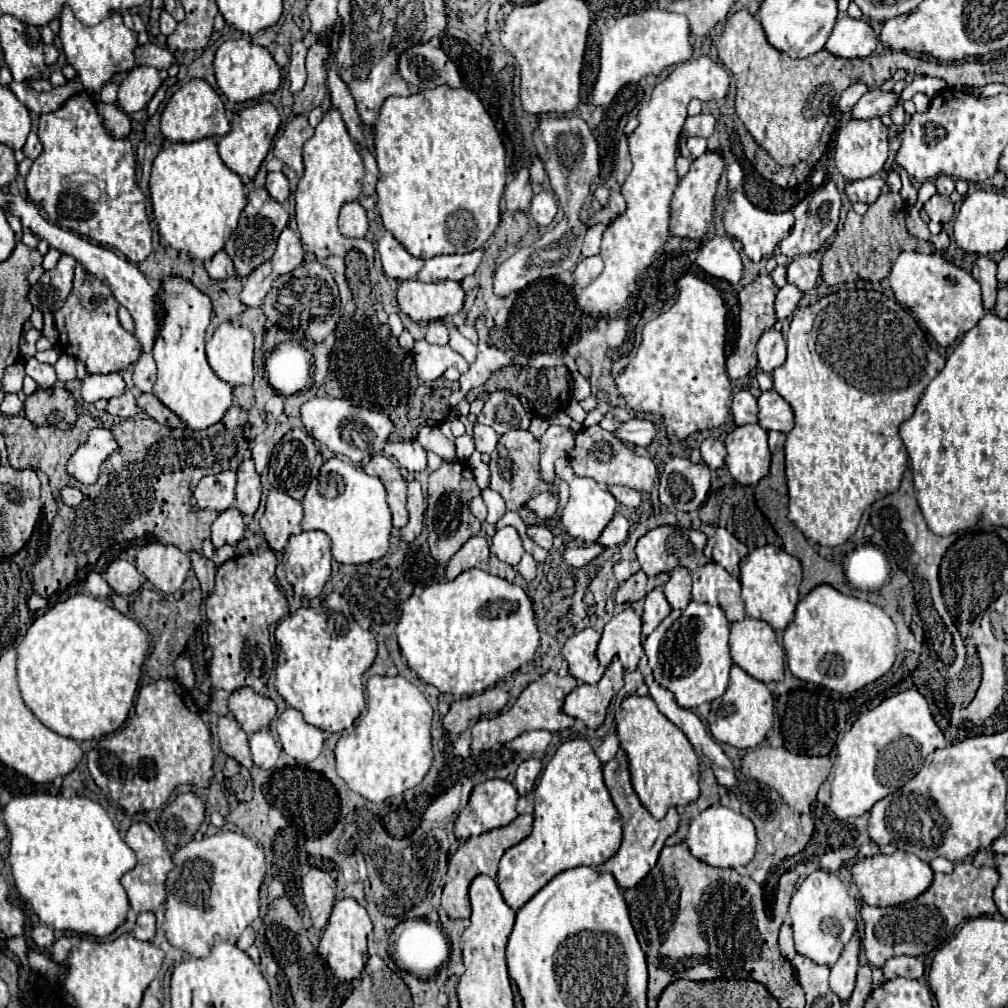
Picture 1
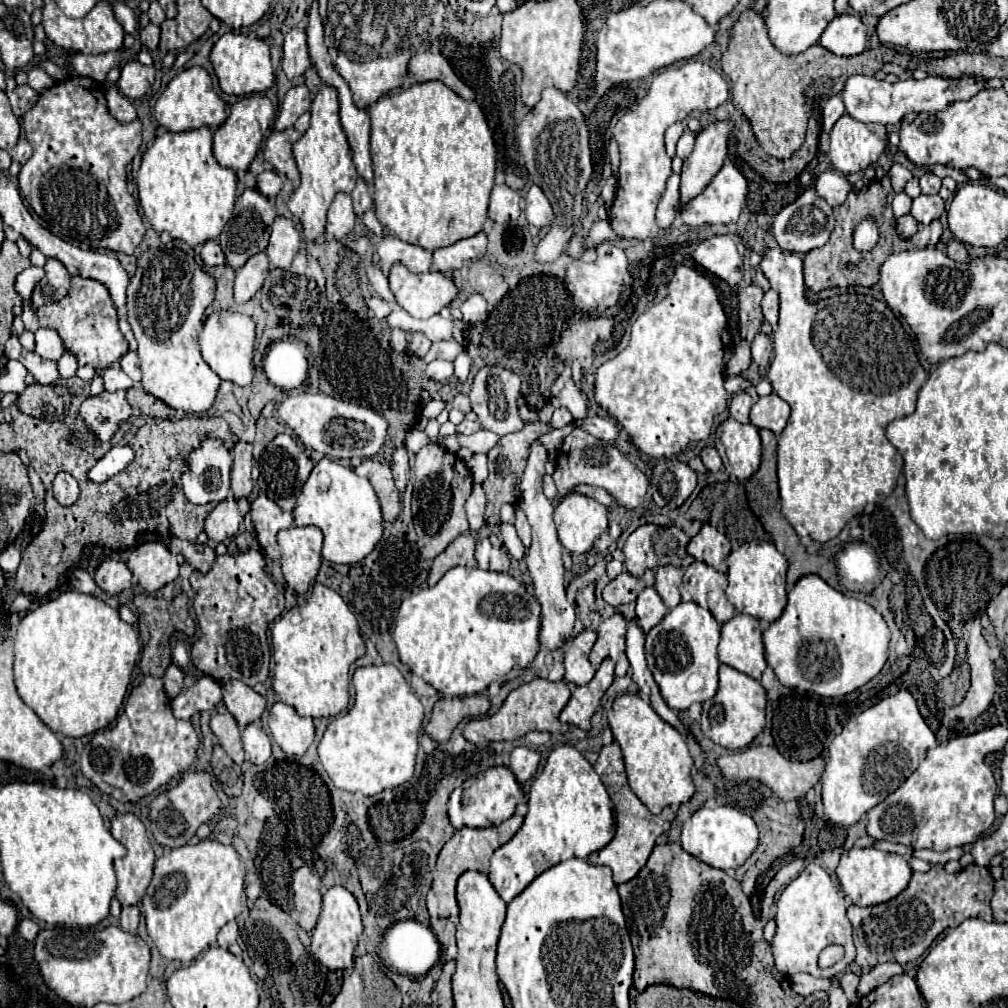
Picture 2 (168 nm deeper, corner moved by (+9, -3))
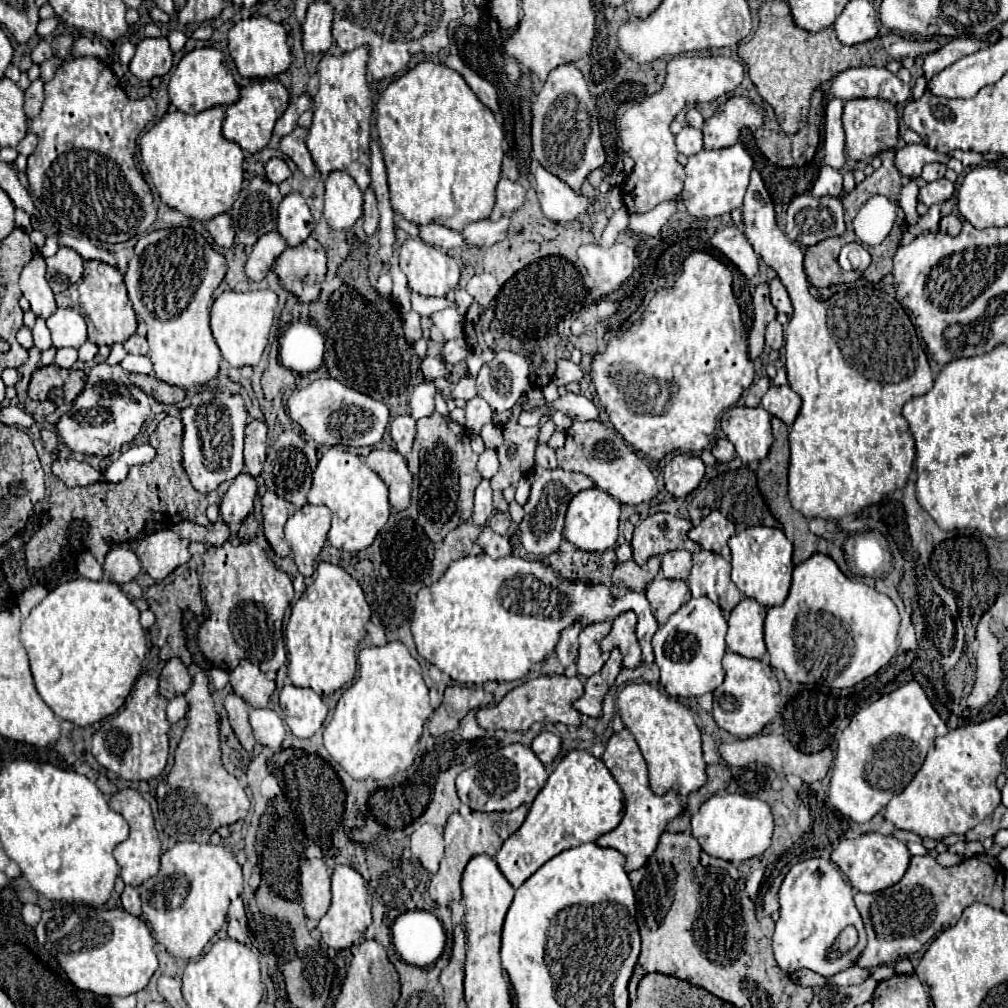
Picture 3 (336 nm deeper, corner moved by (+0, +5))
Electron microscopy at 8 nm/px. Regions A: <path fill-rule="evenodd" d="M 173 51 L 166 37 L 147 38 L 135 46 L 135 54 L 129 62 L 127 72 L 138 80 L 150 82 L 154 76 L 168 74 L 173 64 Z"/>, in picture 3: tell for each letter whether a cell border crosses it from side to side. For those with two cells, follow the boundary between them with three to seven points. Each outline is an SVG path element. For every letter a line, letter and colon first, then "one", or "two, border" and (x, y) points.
A: one

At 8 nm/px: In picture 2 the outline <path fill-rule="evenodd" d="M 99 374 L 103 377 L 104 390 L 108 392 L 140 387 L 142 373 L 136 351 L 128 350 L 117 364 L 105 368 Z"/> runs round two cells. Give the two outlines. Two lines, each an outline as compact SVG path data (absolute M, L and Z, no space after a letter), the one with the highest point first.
M128 350L127 354L124 354L120 360L118 360L119 367L123 372L135 381L136 387L140 387L140 380L142 377L140 360L136 351Z
M118 364L105 368L105 370L102 370L99 374L103 377L104 390L108 392L115 392L115 390L119 389L127 390L128 388L136 387L135 381L127 376Z

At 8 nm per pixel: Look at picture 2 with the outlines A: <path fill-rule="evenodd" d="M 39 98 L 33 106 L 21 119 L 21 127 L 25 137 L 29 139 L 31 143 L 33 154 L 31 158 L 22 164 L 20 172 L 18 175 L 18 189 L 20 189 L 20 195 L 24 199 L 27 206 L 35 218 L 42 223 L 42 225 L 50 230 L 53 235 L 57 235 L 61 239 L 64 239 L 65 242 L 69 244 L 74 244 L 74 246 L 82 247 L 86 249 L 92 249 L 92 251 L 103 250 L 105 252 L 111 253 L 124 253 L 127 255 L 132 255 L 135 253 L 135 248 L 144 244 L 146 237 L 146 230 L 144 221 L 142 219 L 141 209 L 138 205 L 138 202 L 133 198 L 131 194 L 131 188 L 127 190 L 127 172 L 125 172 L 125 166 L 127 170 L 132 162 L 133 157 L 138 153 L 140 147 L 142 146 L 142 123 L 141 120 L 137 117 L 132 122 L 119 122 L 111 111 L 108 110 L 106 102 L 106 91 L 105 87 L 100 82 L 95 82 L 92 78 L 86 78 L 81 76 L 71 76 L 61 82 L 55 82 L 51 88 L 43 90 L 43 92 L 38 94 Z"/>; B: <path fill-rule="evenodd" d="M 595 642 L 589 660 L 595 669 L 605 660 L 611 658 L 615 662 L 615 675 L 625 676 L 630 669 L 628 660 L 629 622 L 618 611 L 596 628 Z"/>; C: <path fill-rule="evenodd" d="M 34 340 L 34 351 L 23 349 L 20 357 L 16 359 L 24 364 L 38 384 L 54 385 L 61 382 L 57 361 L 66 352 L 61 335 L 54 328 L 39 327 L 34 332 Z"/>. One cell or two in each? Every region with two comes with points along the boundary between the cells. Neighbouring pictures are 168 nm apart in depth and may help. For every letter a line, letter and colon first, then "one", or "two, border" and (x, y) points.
A: one
B: one
C: two, border (33, 351), (42, 357), (56, 361)

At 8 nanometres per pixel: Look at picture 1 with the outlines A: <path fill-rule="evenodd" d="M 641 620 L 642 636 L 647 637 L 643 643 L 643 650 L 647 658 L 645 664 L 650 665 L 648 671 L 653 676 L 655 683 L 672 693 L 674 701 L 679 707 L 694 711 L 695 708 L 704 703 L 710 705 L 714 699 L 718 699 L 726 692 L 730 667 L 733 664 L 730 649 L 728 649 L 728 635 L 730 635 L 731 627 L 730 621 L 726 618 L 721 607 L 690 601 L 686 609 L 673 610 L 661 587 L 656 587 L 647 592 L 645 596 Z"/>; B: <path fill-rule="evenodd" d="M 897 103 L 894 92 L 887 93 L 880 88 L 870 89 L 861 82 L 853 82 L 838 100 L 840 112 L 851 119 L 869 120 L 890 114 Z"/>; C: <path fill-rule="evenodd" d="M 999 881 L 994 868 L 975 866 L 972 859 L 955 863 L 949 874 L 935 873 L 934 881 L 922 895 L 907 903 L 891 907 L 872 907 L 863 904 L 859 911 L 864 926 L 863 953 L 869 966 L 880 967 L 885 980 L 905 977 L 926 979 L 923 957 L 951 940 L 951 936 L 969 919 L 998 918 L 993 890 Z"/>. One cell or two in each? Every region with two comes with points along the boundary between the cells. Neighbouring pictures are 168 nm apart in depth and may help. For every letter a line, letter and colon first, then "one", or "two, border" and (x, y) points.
A: two, border (673, 610), (659, 623), (647, 637)
B: two, border (871, 90), (868, 90), (851, 107), (847, 116)
C: two, border (922, 957), (905, 954), (891, 956), (882, 967)

